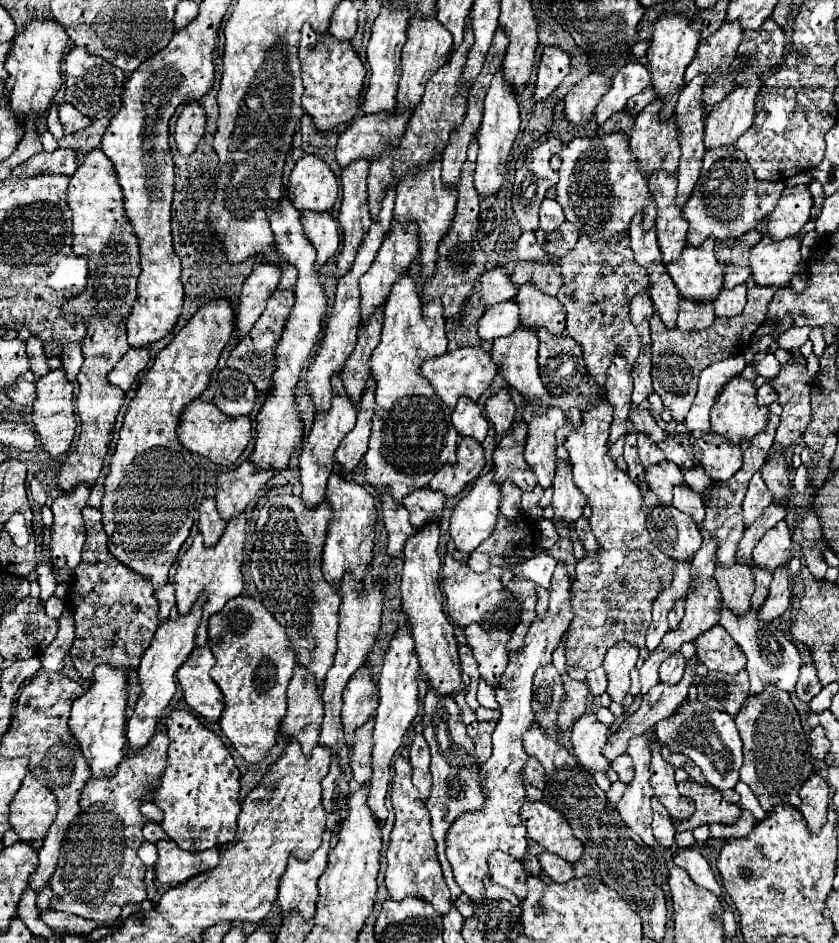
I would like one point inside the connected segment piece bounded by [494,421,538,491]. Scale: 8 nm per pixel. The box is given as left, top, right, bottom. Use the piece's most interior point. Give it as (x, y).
(509, 463)

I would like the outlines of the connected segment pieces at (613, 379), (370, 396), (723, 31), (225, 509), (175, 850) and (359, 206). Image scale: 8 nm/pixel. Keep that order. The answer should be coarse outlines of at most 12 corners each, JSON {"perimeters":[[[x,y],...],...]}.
{"perimeters":[[[616,353],[606,375],[606,399],[614,407],[610,443],[626,433],[632,367]],[[372,385],[364,391],[356,427],[336,451],[338,473],[358,469],[374,415]],[[740,23],[700,41],[684,81],[722,75],[742,41]],[[250,461],[218,475],[216,507],[224,521],[240,515],[274,471]],[[158,841],[156,875],[176,887],[218,865],[218,849]],[[366,159],[340,175],[342,207],[338,223],[344,239],[336,277],[348,273],[368,213]]]}

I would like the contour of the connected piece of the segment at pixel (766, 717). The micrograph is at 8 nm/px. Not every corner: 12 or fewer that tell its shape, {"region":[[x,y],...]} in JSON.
{"region":[[748,695],[740,779],[766,813],[814,773],[790,695]]}

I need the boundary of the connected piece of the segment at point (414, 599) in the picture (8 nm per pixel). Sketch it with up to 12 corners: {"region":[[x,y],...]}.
{"region":[[434,521],[406,541],[400,593],[436,695],[464,689]]}

